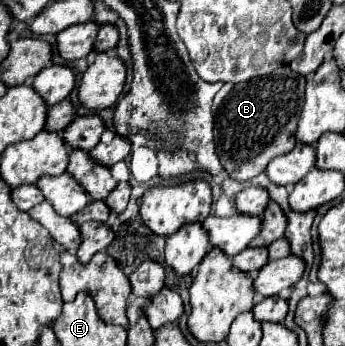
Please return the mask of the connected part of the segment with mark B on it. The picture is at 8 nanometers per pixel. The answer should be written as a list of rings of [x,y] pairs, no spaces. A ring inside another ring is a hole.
[[[279,67],[271,75],[251,79],[247,83],[237,83],[223,105],[215,115],[215,147],[221,159],[223,169],[235,181],[251,181],[259,173],[265,171],[271,159],[289,153],[295,147],[295,127],[299,119],[299,111],[303,109],[303,95],[305,95],[305,77],[295,75],[289,67]]]

